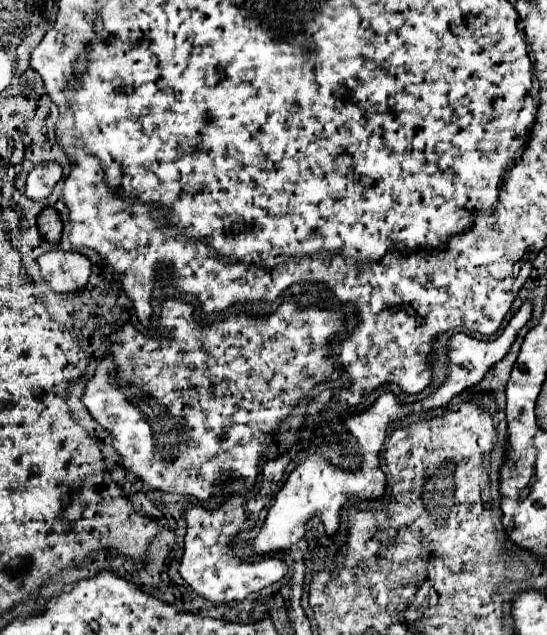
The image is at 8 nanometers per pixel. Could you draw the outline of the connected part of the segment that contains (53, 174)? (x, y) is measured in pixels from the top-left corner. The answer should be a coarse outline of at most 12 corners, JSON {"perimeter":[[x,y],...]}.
{"perimeter":[[58,163],[36,165],[26,197],[44,201],[62,177]]}

